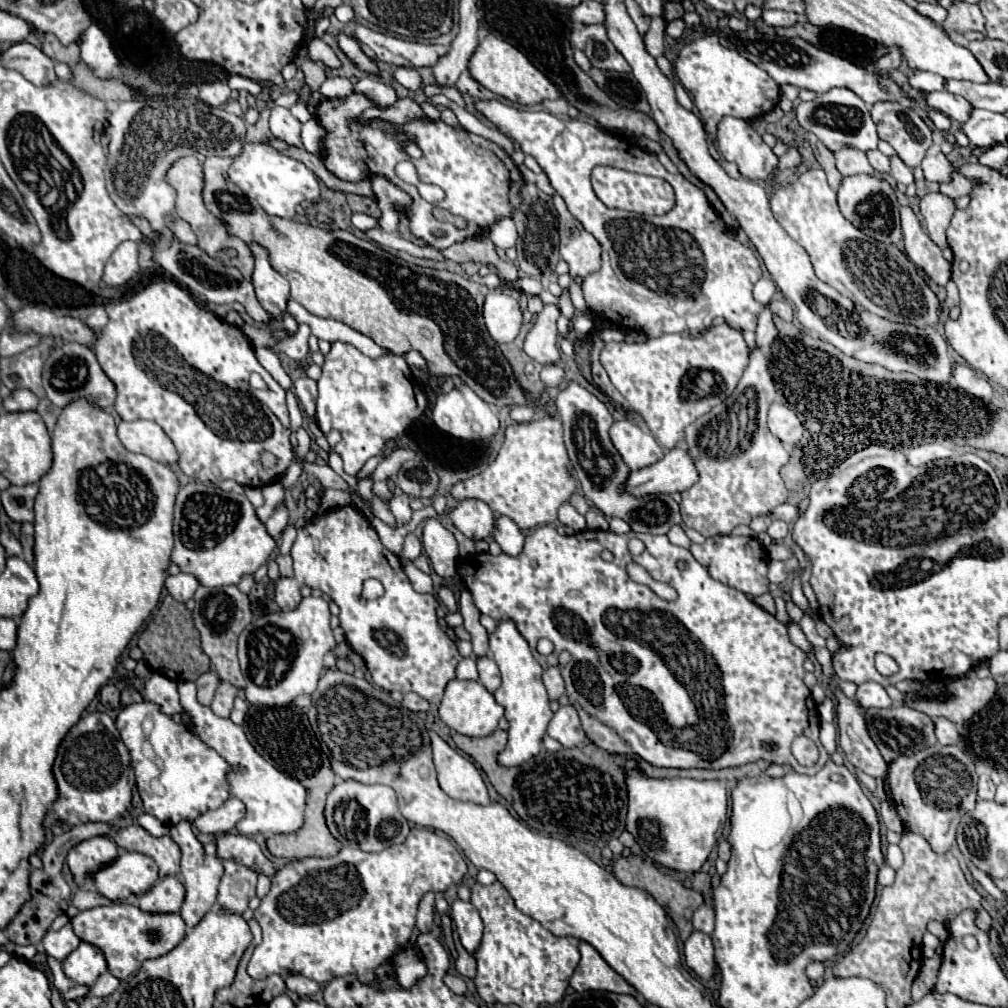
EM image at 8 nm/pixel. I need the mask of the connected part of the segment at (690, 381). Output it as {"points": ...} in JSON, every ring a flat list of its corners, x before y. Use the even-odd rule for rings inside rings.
{"points":[[716,325,700,337,662,335,644,343,606,343,600,361,608,371,614,387,624,395,628,405,642,415,658,441,672,449,684,439,684,427,706,415,714,405,722,403,738,385,750,349,742,333,730,325],[700,371,712,373,712,385,698,377]]}

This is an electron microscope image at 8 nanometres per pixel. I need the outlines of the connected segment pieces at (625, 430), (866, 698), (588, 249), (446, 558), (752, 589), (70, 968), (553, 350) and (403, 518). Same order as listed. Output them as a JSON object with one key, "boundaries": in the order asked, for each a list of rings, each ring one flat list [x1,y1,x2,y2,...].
{"boundaries":[[[628,419,616,421,610,427,610,439,630,469,648,467,660,461,664,455,656,439]],[[862,683,858,687,856,699,858,699,858,703,864,709,870,709,870,707,892,707,894,705,894,701,890,699,890,695,886,693,886,689,880,683]],[[554,195,558,209,558,231,560,231,560,255,570,265,570,275,592,275,602,265,602,245,588,233,578,219,574,219,560,195]],[[428,519,424,525,422,545,434,571,444,579,454,579,458,573,458,545,450,531,440,521]],[[710,537,706,543,696,545,692,543,690,553,696,557,698,563,702,563,708,573,716,579,722,581,728,587,734,587,746,595,762,595,768,591,768,579,766,579,766,567,768,567,768,557,764,547,752,539,752,537]],[[84,941,64,959,62,967,70,979,88,987,92,987,98,975,102,975,108,969,102,951,96,945,90,945]],[[544,305,544,309,536,315,526,339,524,351,530,359,540,365,556,365,560,361,560,347,556,335,556,319,560,317,560,309,556,305]],[[394,495,392,499,390,499,390,511,392,511,392,515,396,517,396,521,398,521,398,525,404,525,404,523,408,523,410,521,410,517,412,517,412,509,410,509,410,505,408,505,408,495]]]}

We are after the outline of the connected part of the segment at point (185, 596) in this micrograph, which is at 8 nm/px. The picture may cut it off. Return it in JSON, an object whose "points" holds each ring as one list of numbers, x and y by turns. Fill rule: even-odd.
{"points":[[178,573,178,575,170,575,166,579,166,589,176,601,192,599,198,585,200,585,198,579,194,575,190,575,190,573]]}

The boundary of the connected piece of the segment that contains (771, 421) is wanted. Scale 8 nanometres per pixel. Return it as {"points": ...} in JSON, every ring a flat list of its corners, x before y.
{"points":[[772,403,770,411,768,411,768,429,786,445,794,447,800,443,802,435,804,435,804,423,798,419,796,411,780,405,780,403]]}

